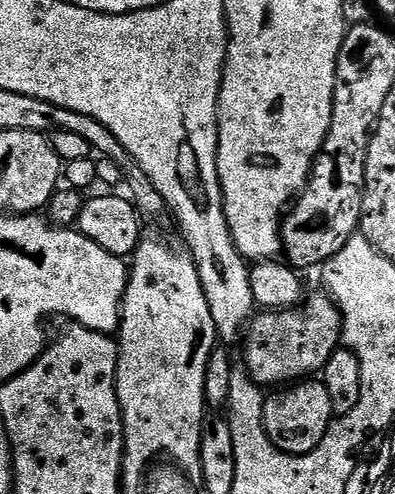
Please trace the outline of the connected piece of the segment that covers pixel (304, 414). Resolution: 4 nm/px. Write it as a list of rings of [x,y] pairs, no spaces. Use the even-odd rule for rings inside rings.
[[[299,380],[294,384],[288,385],[286,388],[276,389],[274,392],[266,395],[263,404],[263,427],[269,436],[269,440],[279,450],[284,450],[286,454],[308,454],[313,448],[317,448],[321,444],[321,440],[327,435],[327,429],[331,427],[333,415],[331,412],[331,405],[329,404],[329,392],[325,392],[325,384],[322,380]]]

